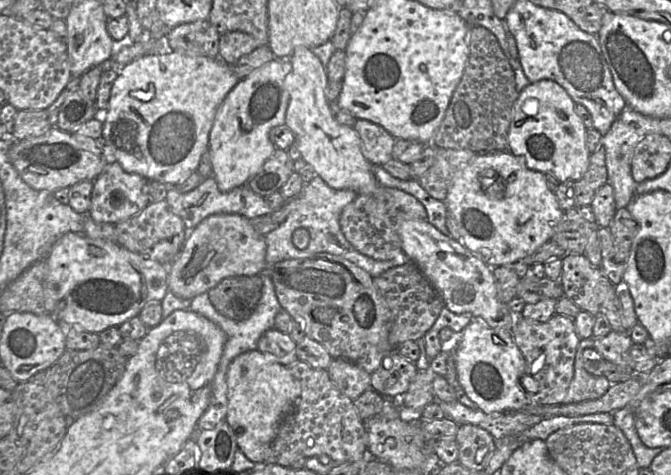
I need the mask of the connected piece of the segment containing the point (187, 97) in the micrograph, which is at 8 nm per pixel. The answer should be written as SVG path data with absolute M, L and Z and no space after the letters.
M166 52L165 54L149 54L142 56L118 71L118 77L115 80L109 99L109 106L106 111L99 110L96 119L103 122L103 137L107 145L108 161L116 161L121 165L124 171L138 174L147 179L162 182L169 187L184 182L192 173L196 172L202 154L209 147L209 136L212 129L215 115L219 106L222 104L228 93L239 82L238 77L232 71L230 65L224 63L219 58L209 58L205 56L190 56L179 52Z

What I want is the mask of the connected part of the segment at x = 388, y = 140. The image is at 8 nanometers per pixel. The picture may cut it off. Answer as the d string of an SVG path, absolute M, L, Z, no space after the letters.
M357 119L354 129L361 139L361 149L372 165L383 166L393 159L396 138L382 126L365 119Z

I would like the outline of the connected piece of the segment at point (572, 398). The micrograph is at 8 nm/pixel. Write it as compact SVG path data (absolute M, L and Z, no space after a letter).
M592 336L582 339L579 343L574 362L574 376L564 403L572 404L599 399L612 385L605 376L594 376L588 373L583 366L582 353L587 348L593 348L594 341L595 337Z

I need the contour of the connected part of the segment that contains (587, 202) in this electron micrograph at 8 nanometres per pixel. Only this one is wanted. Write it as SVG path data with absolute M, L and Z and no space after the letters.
M600 145L591 154L585 175L575 182L575 207L591 206L596 192L608 182L605 149Z

